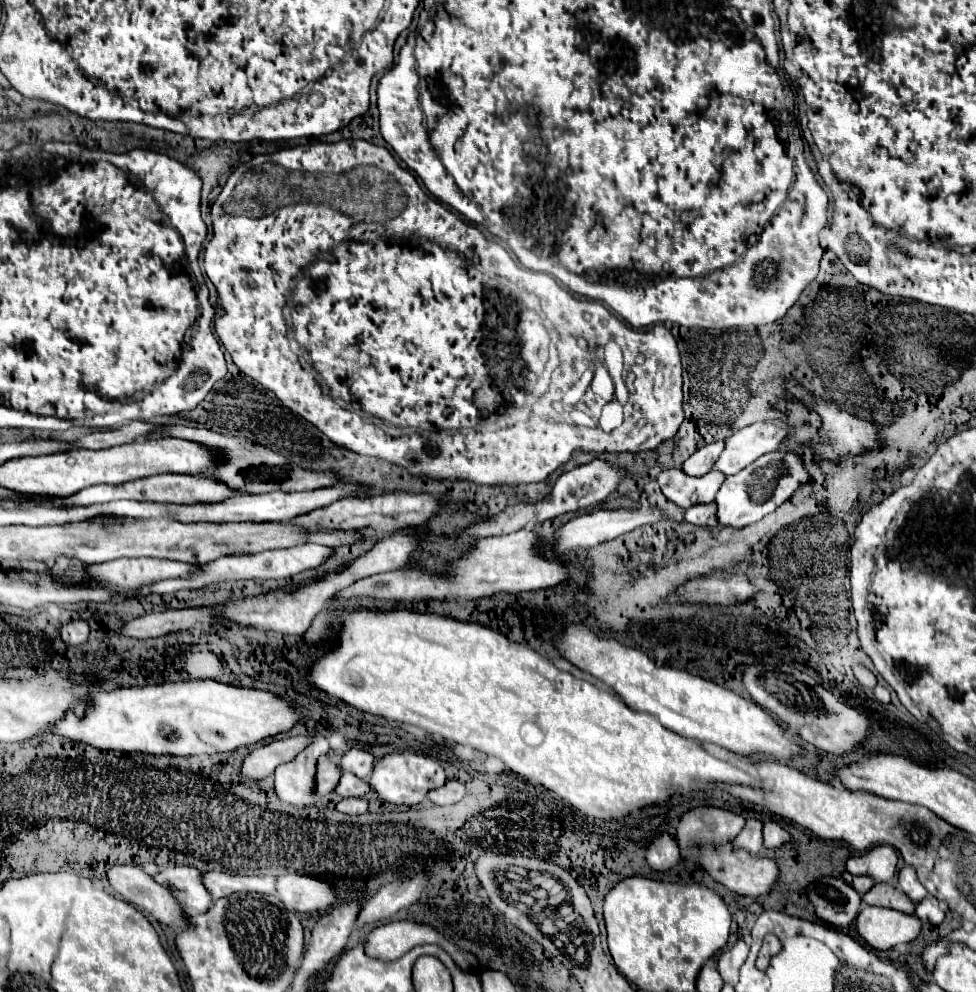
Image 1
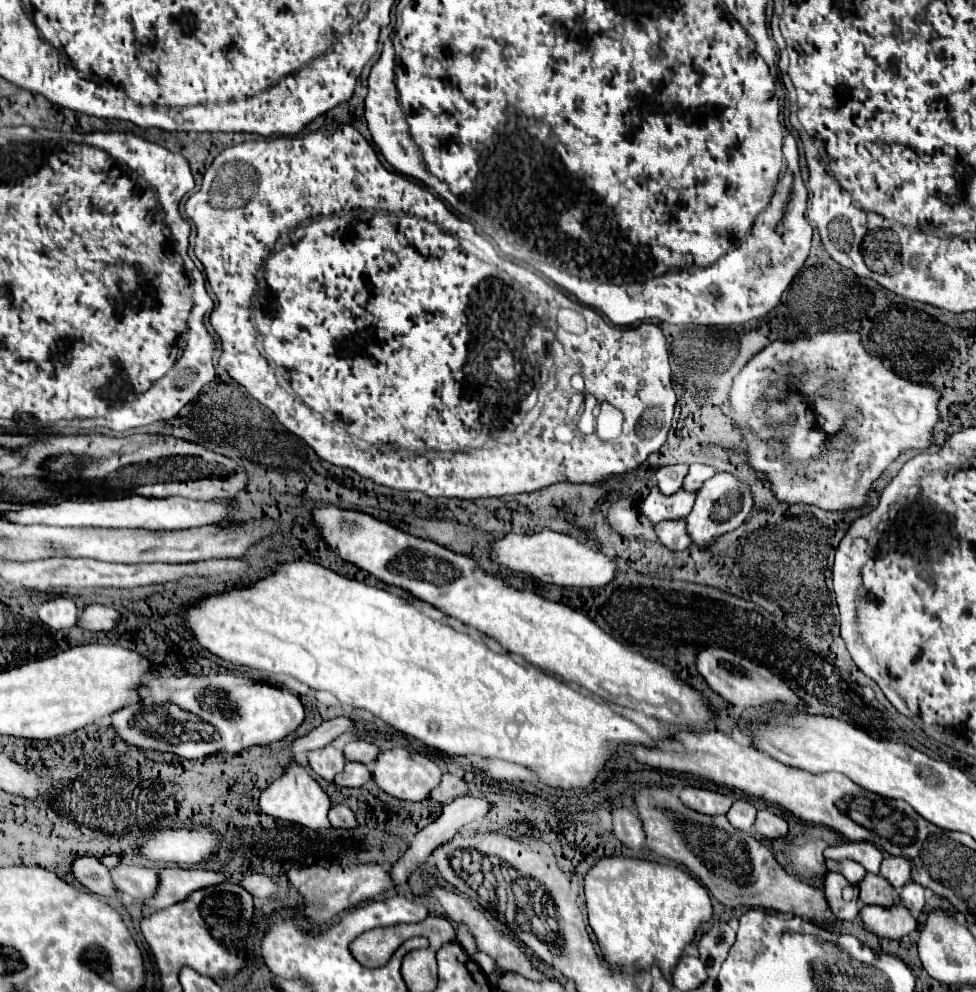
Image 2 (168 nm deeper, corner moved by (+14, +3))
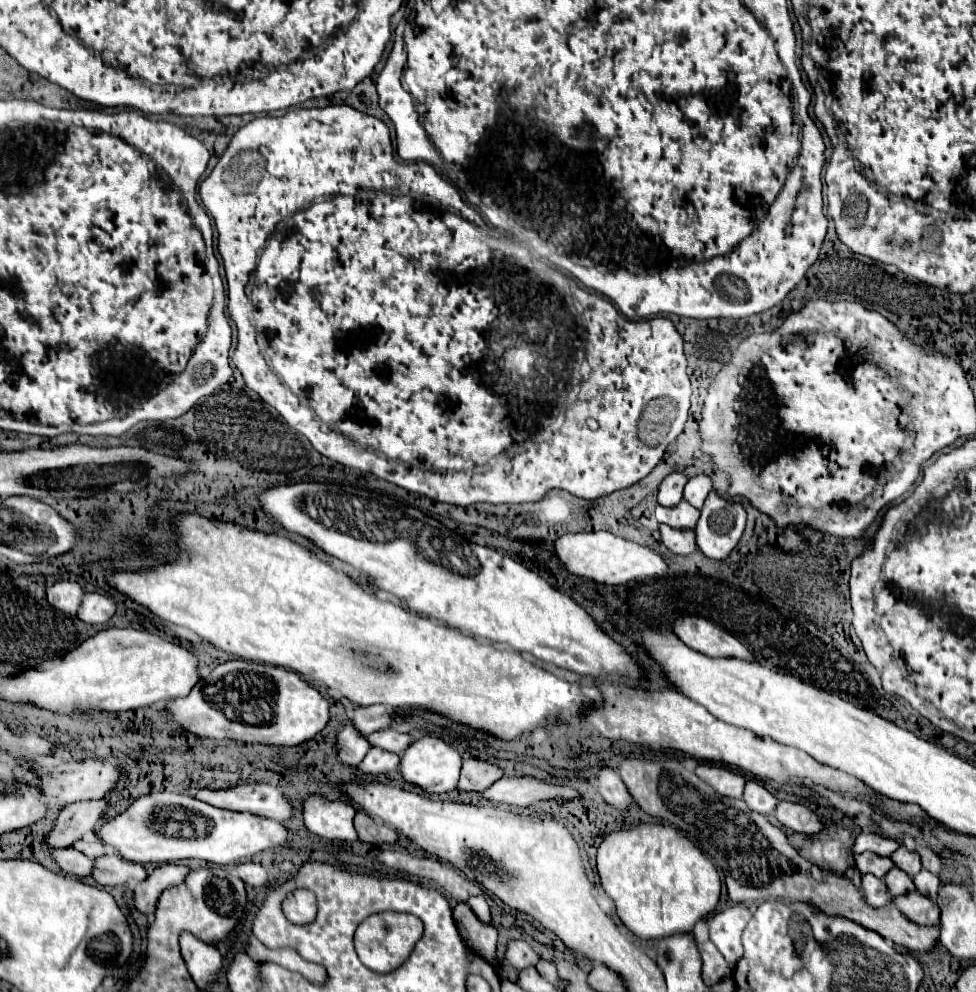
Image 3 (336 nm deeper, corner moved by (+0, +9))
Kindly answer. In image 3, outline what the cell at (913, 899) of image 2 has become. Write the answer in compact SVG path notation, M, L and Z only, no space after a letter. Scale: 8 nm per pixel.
M922 869L922 871L914 877L914 885L916 885L918 893L922 893L922 895L926 895L928 899L936 901L936 897L938 897L938 885L940 885L938 875Z

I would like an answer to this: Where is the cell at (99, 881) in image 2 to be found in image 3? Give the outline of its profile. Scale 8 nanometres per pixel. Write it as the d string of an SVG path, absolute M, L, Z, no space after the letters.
M64 847L64 849L54 849L52 857L56 859L56 863L62 867L62 871L66 873L74 873L78 877L90 877L92 875L92 867L94 867L94 859L86 857L84 853L76 851L74 847Z

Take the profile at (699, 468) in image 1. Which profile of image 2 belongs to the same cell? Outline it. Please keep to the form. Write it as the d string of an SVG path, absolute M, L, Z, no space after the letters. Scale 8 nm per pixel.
M668 465L656 471L656 485L662 495L674 495L682 487L682 477L688 465Z

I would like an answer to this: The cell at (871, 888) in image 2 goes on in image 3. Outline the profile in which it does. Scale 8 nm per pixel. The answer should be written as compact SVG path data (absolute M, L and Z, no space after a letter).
M892 867L892 869L888 871L888 875L884 877L884 883L886 883L888 893L890 893L892 897L904 895L904 893L910 893L910 891L916 891L912 879L910 879L904 871L900 871L898 867Z

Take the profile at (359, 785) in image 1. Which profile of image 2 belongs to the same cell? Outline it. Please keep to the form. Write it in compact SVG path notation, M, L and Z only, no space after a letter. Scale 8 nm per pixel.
M348 761L346 769L342 773L338 773L334 783L342 785L342 787L362 787L370 777L372 777L372 773L366 765L356 763L356 761Z

